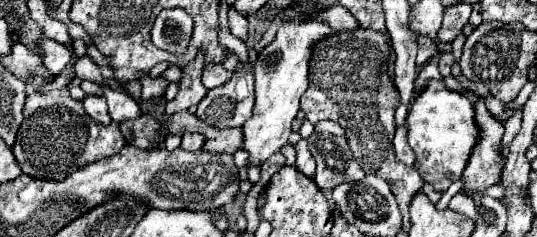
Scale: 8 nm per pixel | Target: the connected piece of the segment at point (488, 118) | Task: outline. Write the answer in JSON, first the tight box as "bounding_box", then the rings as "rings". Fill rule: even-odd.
{"bounding_box":[460,99,504,195],"rings":[[[484,99],[476,101],[476,121],[480,123],[480,143],[476,143],[468,167],[464,169],[464,187],[460,193],[474,195],[482,193],[486,187],[500,183],[500,173],[504,167],[502,157],[502,135],[504,125],[496,121],[484,105]]]}

